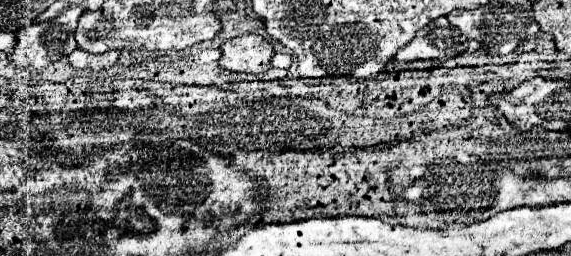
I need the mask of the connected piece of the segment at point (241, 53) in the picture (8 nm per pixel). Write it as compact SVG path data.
M245 34L235 36L223 42L221 46L221 60L219 66L233 72L267 72L271 68L273 58L273 44L267 42L263 36Z

